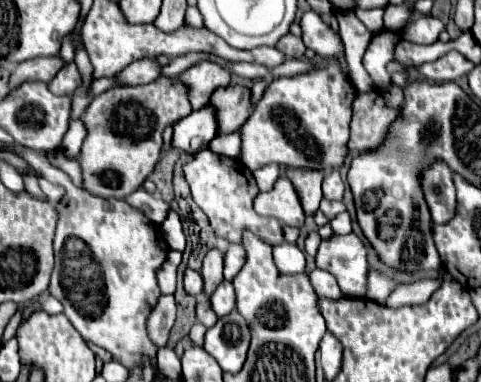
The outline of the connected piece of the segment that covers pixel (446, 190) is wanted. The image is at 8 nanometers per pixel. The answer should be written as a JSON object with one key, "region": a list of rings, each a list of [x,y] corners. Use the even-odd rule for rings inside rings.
{"region":[[[436,162],[430,170],[422,176],[422,188],[426,202],[430,206],[432,222],[434,224],[446,224],[456,214],[456,188],[452,180],[452,170]]]}

